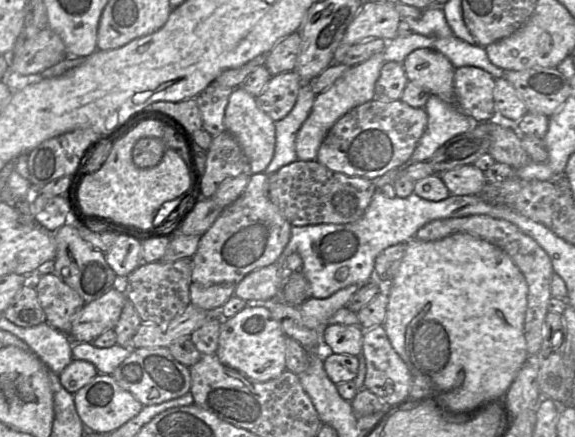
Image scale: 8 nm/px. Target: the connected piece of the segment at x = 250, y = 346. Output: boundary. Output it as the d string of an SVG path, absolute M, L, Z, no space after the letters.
M264 306L245 307L222 322L216 355L221 363L257 382L267 382L286 370L285 338L281 326Z

